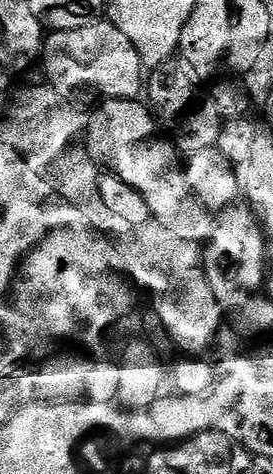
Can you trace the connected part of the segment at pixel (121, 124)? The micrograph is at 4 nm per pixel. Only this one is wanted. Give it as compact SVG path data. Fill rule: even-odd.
M139 99L102 100L89 115L85 136L88 156L104 172L121 177L125 185L133 185L145 197L154 222L165 225L169 233L182 240L206 244L215 228L215 215L193 193L184 160L174 143L159 136L160 128L152 108L141 104Z

